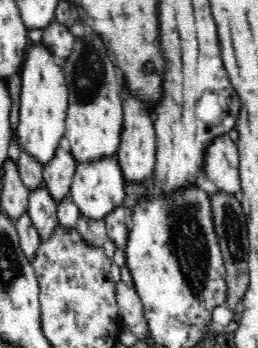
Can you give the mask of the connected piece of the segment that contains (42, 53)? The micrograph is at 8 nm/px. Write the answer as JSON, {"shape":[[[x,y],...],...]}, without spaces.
{"shape":[[[37,42],[31,44],[27,50],[24,66],[20,72],[20,110],[17,132],[17,141],[20,149],[23,149],[33,161],[47,167],[54,160],[57,150],[60,148],[61,139],[66,130],[66,118],[68,110],[68,88],[65,82],[62,67],[45,47]]]}

